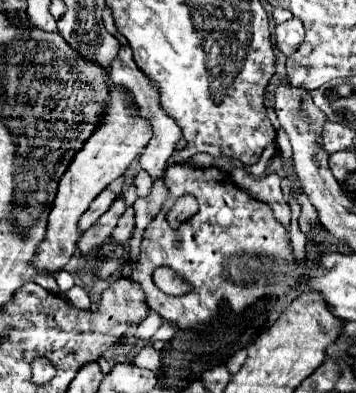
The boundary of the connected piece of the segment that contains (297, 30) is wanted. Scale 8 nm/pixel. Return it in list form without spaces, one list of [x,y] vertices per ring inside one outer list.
[[[291,18],[291,20],[275,26],[277,48],[283,56],[291,56],[301,46],[303,38],[305,38],[305,30],[297,18]]]

